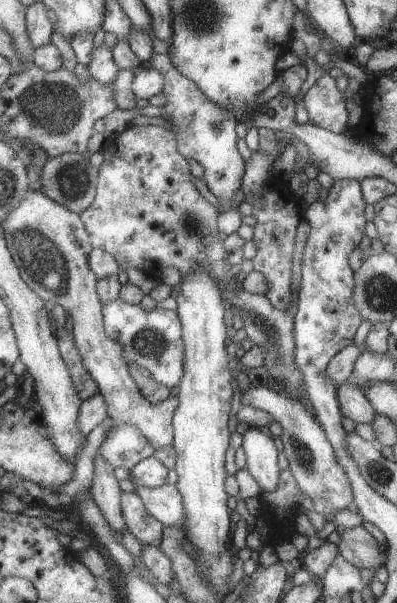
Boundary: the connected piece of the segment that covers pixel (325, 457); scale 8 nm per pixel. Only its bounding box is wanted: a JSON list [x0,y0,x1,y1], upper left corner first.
[241,385,357,517]

